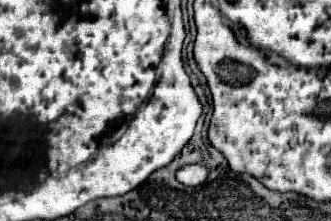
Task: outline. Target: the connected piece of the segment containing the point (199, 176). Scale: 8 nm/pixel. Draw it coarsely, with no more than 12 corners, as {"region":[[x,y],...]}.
{"region":[[183,165],[177,175],[183,185],[195,187],[207,179],[207,167]]}

